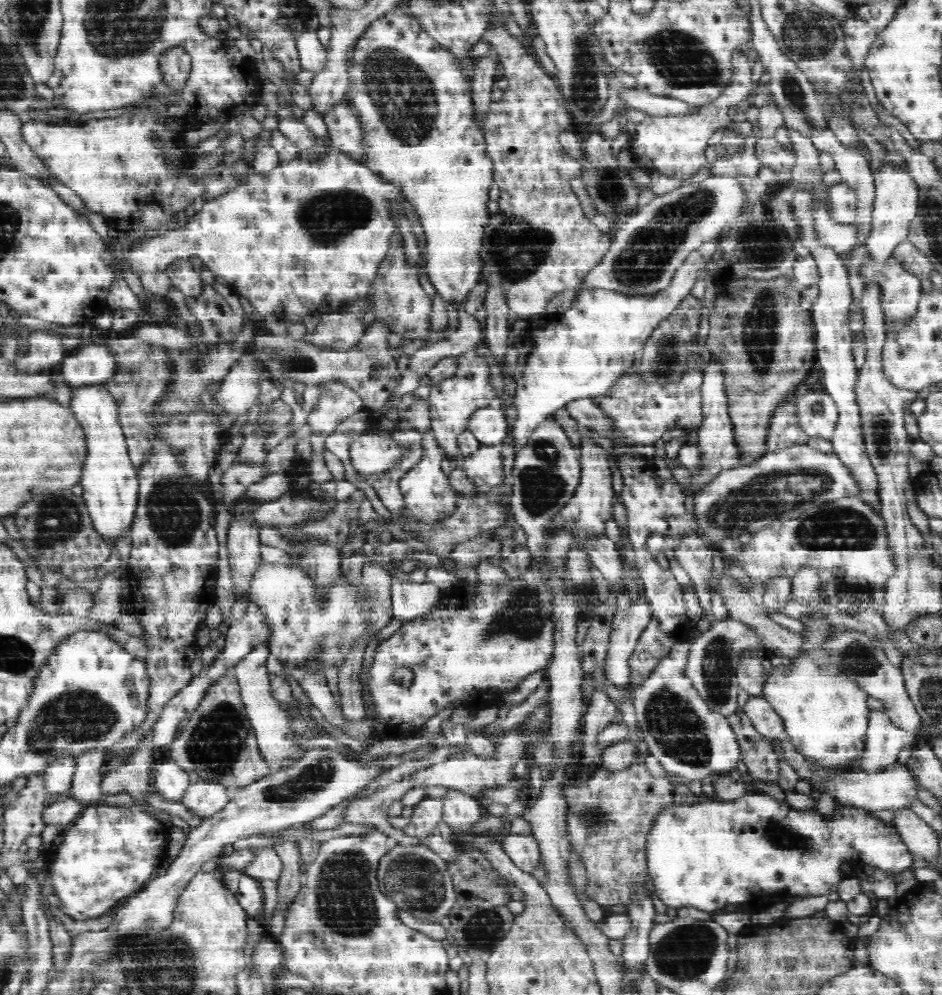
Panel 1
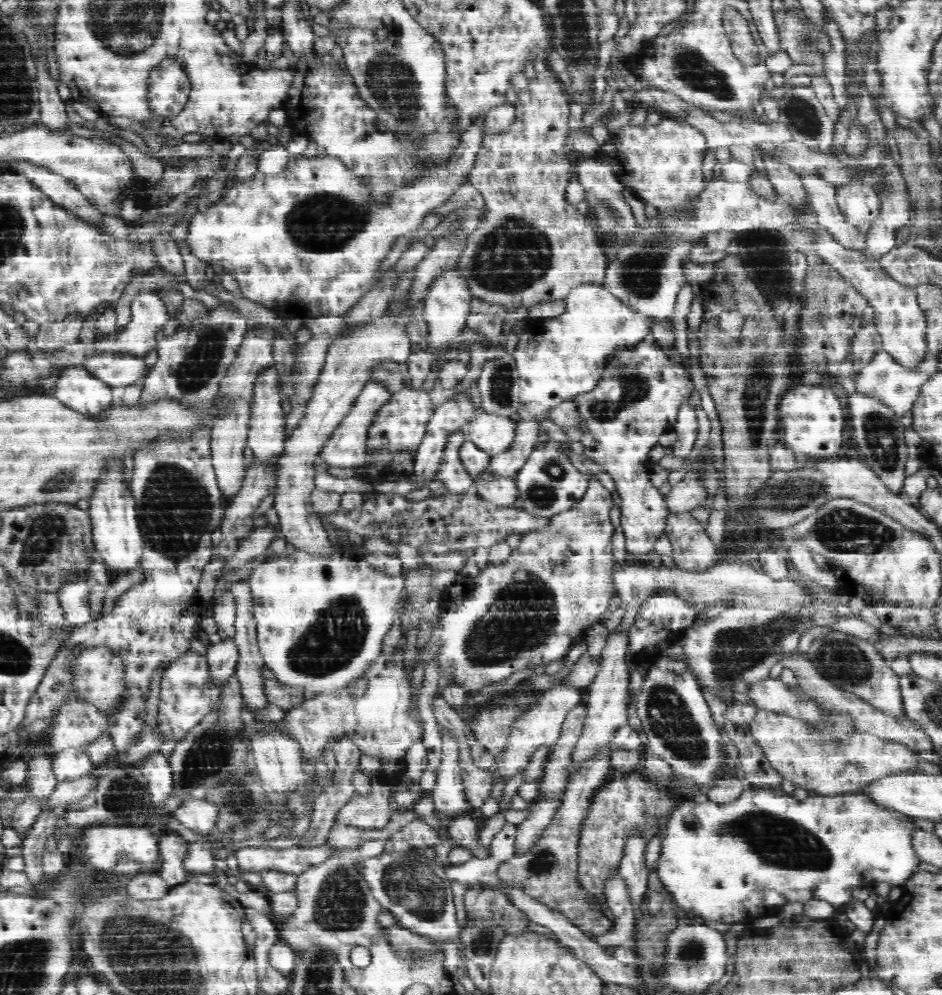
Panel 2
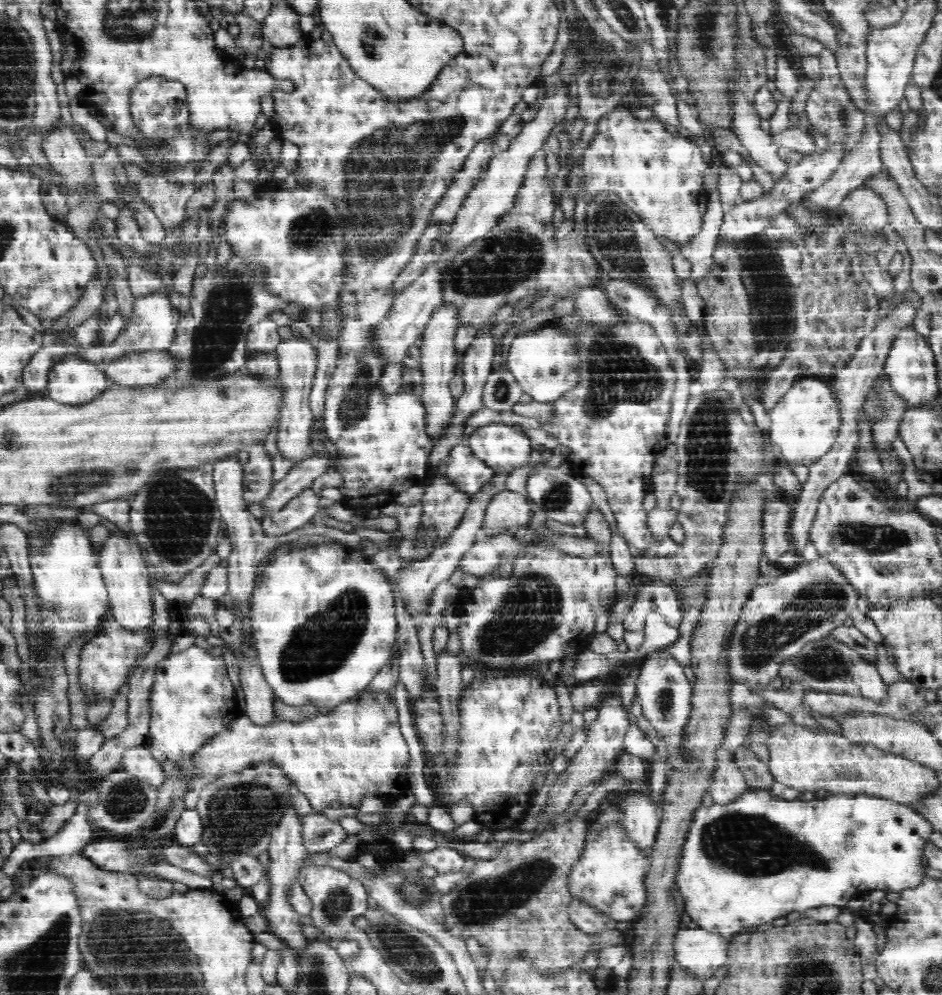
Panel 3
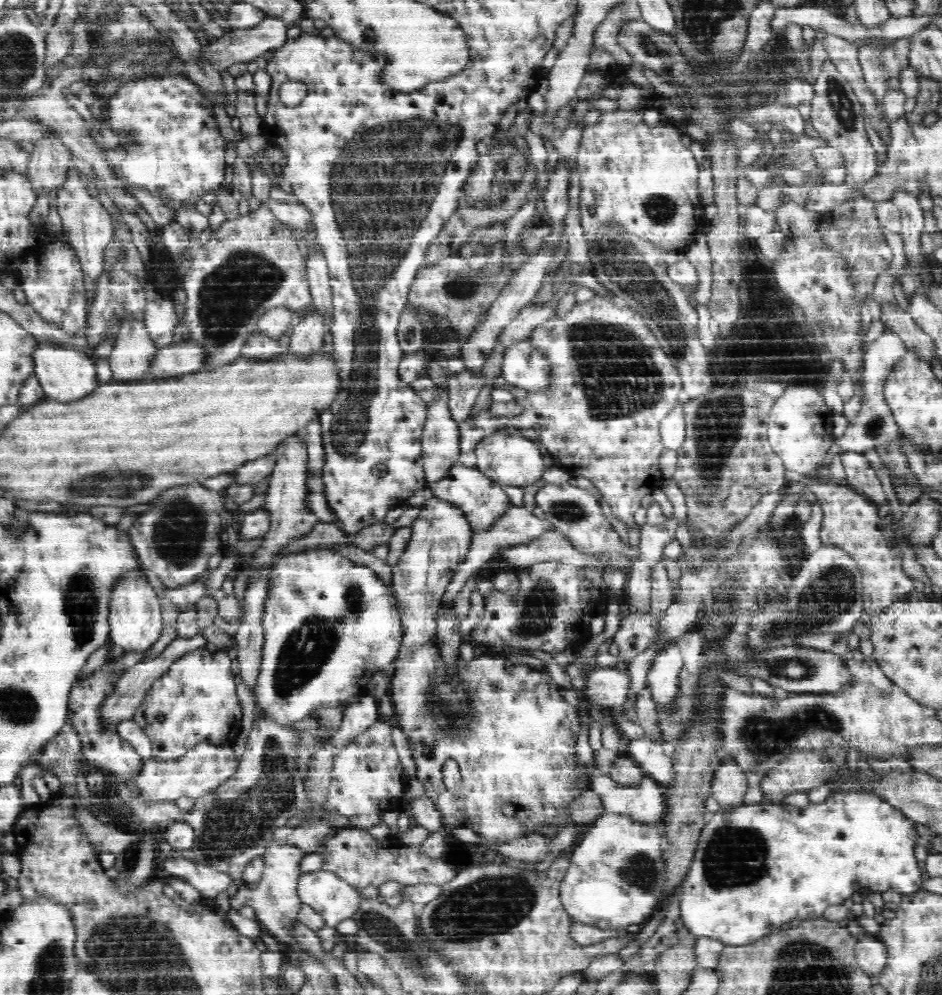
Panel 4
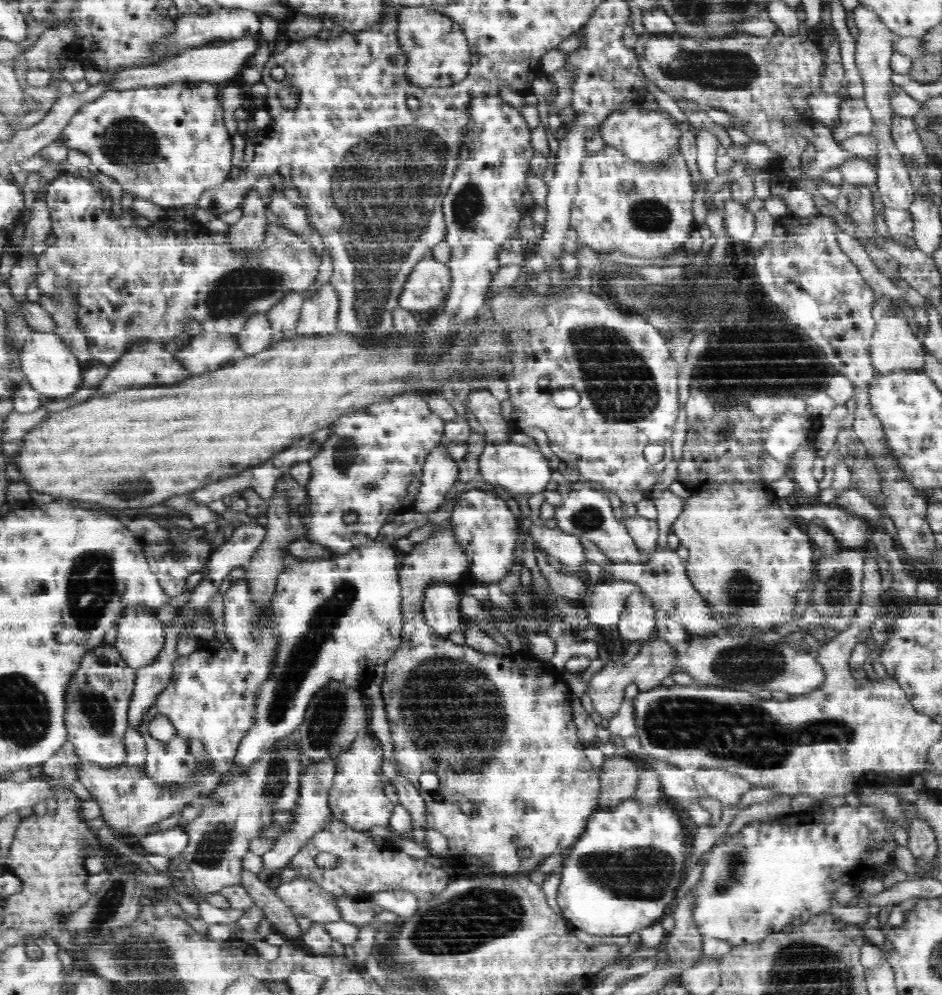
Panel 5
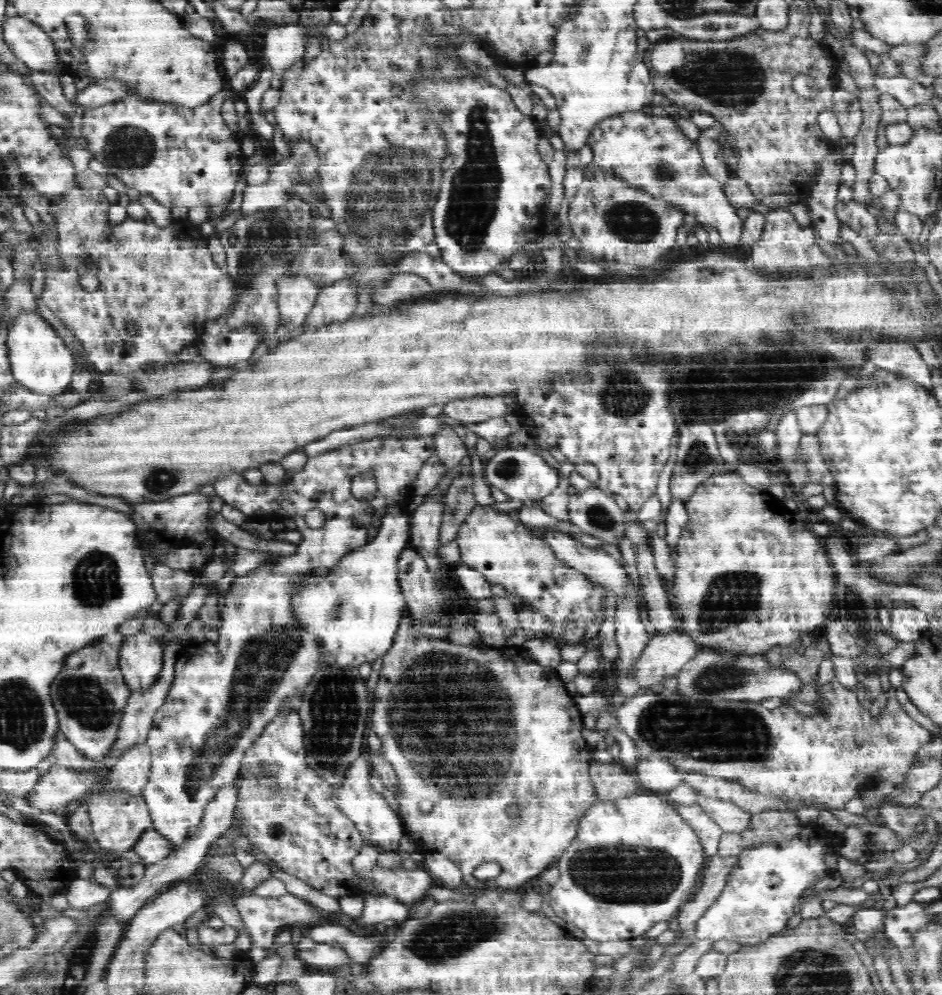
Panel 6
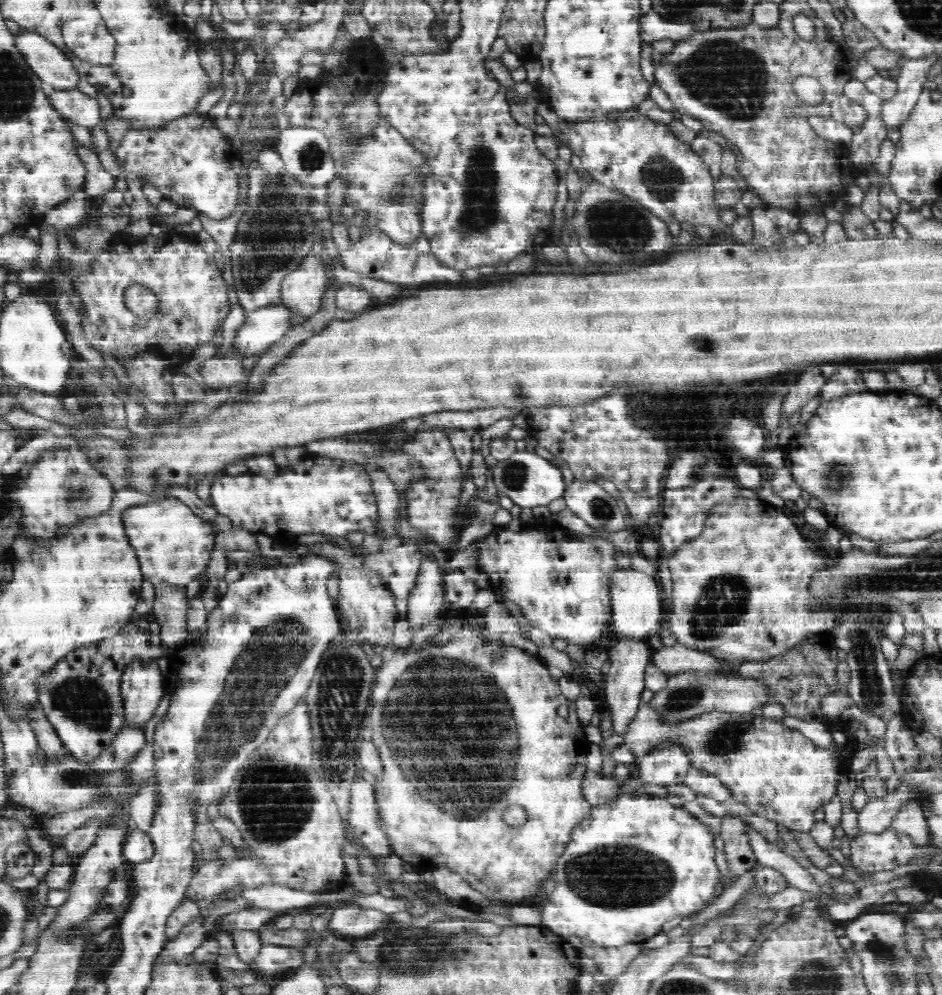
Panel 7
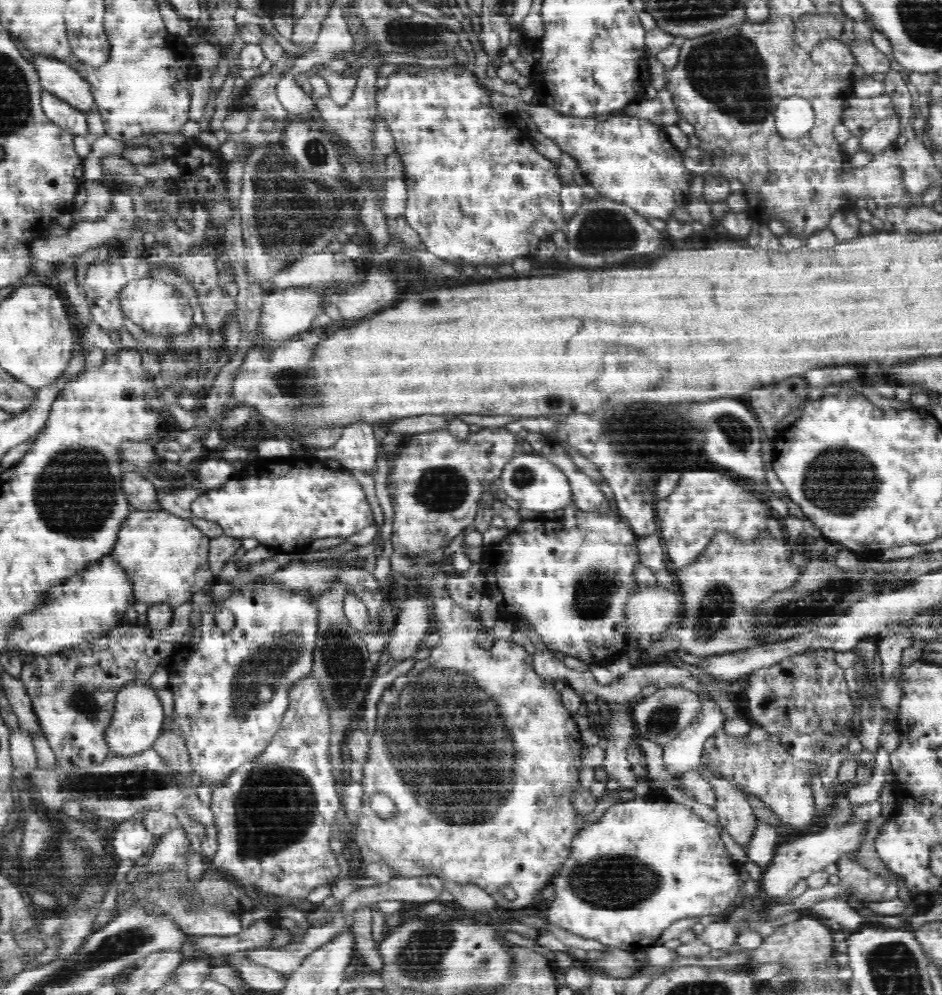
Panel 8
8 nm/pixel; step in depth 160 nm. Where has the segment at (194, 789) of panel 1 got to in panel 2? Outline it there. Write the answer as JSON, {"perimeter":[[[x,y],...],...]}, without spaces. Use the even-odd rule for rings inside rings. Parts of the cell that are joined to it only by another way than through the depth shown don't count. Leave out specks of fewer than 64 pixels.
{"perimeter":[[[205,798],[184,800],[175,812],[175,817],[184,828],[198,834],[207,835],[215,826],[218,816],[217,806]]]}

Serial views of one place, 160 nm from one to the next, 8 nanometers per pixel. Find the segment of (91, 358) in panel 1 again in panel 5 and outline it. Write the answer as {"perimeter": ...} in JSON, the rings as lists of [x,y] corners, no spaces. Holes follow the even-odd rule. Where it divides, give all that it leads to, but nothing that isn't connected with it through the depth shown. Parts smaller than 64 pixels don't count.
{"perimeter":[[[204,333],[191,337],[186,348],[181,348],[174,355],[178,363],[182,363],[186,370],[196,375],[212,372],[242,354],[240,343],[234,335]]]}

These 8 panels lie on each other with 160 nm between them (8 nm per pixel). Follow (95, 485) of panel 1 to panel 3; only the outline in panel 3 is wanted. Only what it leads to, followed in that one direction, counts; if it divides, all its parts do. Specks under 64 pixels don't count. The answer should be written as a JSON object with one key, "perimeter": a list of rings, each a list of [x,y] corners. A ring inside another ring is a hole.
{"perimeter":[[[74,355],[55,362],[47,377],[48,396],[67,405],[86,404],[108,388],[108,378],[100,365]],[[109,536],[104,550],[99,550],[99,567],[107,588],[109,612],[114,620],[128,632],[137,632],[150,627],[153,615],[153,590],[150,589],[149,569],[144,566],[140,547],[128,536]]]}

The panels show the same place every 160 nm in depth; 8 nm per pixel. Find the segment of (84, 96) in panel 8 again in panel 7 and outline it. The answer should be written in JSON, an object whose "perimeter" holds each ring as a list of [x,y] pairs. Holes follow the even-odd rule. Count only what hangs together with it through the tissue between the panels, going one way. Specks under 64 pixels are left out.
{"perimeter":[[[21,29],[19,33],[14,43],[43,83],[52,85],[54,90],[78,88],[80,75],[66,53],[37,32]]]}

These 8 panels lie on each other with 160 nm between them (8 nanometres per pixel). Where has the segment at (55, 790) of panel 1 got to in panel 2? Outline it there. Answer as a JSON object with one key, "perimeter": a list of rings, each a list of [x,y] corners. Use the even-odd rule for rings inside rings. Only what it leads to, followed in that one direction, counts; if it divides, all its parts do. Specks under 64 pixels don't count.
{"perimeter":[[[65,748],[52,758],[54,775],[58,782],[74,781],[86,774],[91,774],[95,767],[90,761],[86,748]]]}

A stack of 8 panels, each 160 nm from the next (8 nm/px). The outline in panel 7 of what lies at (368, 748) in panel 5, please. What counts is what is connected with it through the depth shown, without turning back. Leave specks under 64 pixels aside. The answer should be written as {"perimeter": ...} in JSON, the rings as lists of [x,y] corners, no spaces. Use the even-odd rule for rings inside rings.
{"perimeter":[[[360,772],[351,789],[347,818],[354,829],[354,838],[371,856],[391,855],[389,837],[381,827],[374,786],[363,780]]]}

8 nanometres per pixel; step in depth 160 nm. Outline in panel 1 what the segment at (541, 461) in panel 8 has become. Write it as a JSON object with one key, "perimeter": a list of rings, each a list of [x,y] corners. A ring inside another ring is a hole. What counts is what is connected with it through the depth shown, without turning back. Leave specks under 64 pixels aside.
{"perimeter":[[[496,404],[478,408],[468,421],[468,428],[481,445],[502,445],[509,436],[510,426],[504,410]]]}

